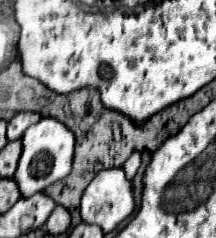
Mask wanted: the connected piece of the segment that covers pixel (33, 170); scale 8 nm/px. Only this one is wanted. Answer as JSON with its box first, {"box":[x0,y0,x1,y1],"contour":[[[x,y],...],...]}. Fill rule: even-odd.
{"box":[16,118,74,198],"contour":[[[42,118],[36,126],[30,126],[22,136],[22,156],[16,170],[16,184],[24,198],[34,196],[36,192],[44,192],[46,186],[64,180],[72,170],[74,156],[74,134],[54,118]]]}

